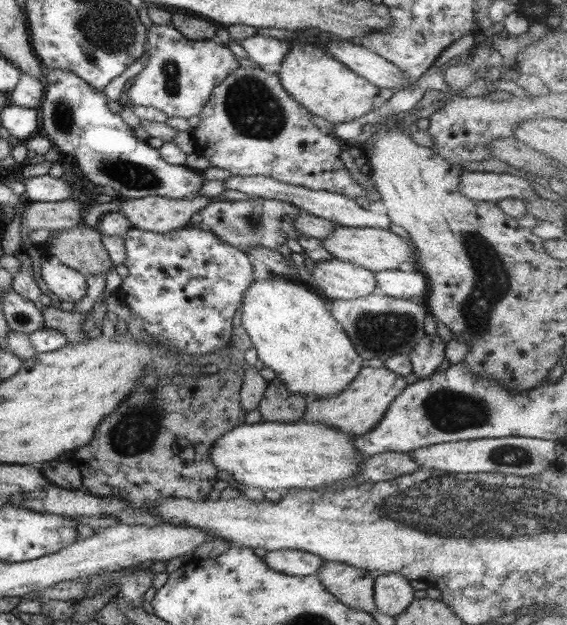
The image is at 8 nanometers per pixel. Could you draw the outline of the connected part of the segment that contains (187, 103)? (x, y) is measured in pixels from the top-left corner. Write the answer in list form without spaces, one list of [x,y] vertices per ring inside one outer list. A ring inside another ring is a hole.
[[[153,24],[146,35],[147,63],[126,91],[127,104],[160,110],[169,118],[200,115],[212,91],[240,64],[227,46],[211,40],[189,40],[172,25]]]

